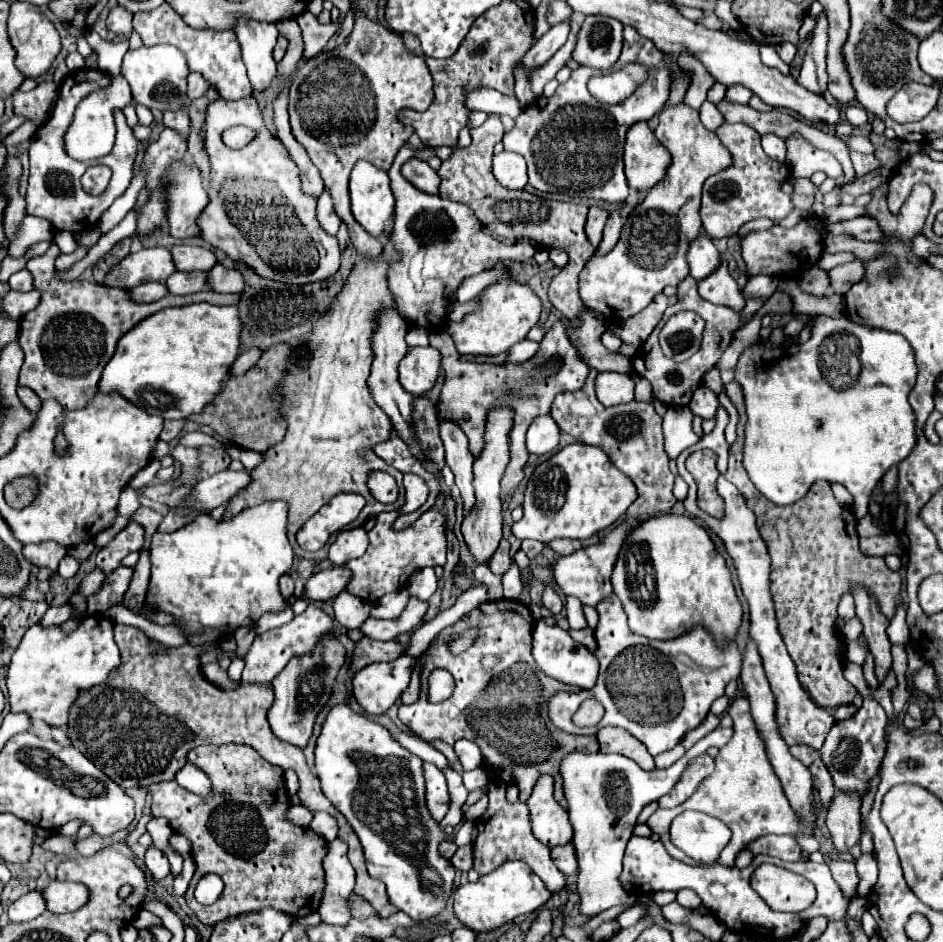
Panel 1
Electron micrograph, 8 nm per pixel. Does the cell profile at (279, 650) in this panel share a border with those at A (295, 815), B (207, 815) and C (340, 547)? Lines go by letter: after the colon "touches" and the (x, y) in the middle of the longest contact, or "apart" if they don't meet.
A: apart
B: apart
C: apart

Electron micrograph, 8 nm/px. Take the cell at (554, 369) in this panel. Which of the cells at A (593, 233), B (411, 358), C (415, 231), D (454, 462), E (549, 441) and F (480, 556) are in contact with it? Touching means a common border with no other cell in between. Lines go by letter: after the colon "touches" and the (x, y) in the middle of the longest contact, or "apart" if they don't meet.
A: apart
B: touches (441, 355)
C: touches (437, 330)
D: touches (462, 432)
E: touches (527, 430)
F: touches (508, 444)

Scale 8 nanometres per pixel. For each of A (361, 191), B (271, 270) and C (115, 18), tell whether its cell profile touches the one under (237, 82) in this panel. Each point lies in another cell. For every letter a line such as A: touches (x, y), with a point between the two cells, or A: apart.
A: apart
B: touches (236, 99)
C: touches (132, 22)

